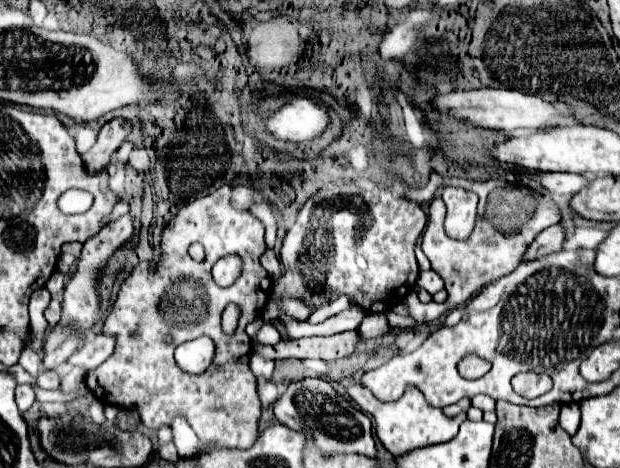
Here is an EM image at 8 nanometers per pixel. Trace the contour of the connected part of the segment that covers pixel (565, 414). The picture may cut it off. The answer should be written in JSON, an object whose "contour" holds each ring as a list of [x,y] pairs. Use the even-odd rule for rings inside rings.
{"contour":[[[564,404],[560,412],[560,426],[572,436],[580,426],[580,408],[576,404]]]}

